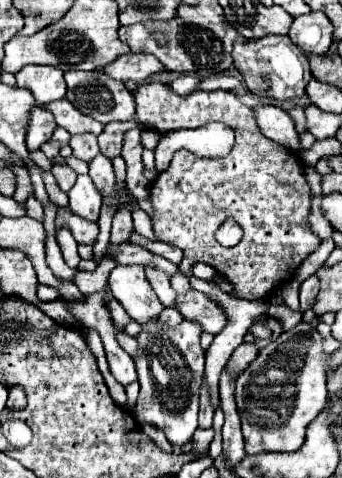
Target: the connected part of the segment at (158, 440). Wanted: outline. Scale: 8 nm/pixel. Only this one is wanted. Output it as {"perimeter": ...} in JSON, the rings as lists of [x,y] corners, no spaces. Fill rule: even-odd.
{"perimeter":[[[143,424],[141,430],[143,430],[145,436],[149,436],[161,450],[165,450],[165,452],[173,452],[173,446],[169,444],[169,440],[165,440],[165,434],[161,434],[157,428],[153,428],[151,424]]]}

